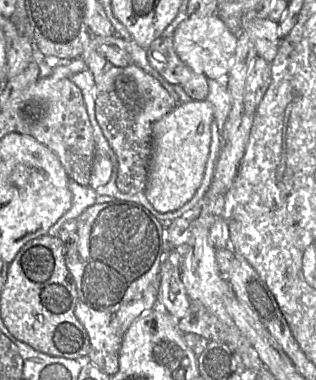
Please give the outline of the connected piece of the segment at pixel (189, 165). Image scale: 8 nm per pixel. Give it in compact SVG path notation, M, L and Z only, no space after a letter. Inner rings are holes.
M207 101L179 103L159 119L152 130L152 152L145 195L159 212L179 209L195 194L208 159L213 106Z

